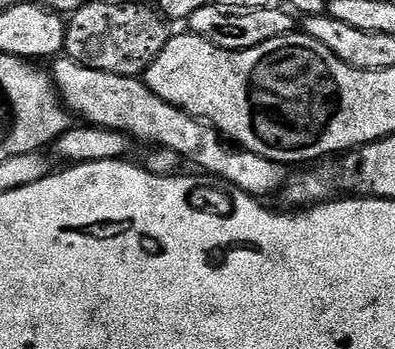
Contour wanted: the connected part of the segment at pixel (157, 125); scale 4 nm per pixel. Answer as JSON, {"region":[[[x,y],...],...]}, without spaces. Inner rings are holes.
{"region":[[[69,58],[55,59],[53,64],[52,83],[58,89],[66,111],[75,117],[83,116],[87,125],[116,130],[125,136],[131,136],[135,142],[144,140],[148,144],[154,144],[150,146],[174,152],[183,161],[191,160],[192,163],[199,164],[203,173],[221,178],[227,185],[244,190],[249,196],[267,198],[273,192],[274,195],[281,193],[288,179],[287,165],[260,158],[260,154],[245,150],[226,153],[227,145],[213,124],[189,116],[184,110],[156,98],[145,79],[104,74],[104,70],[92,70]]]}

